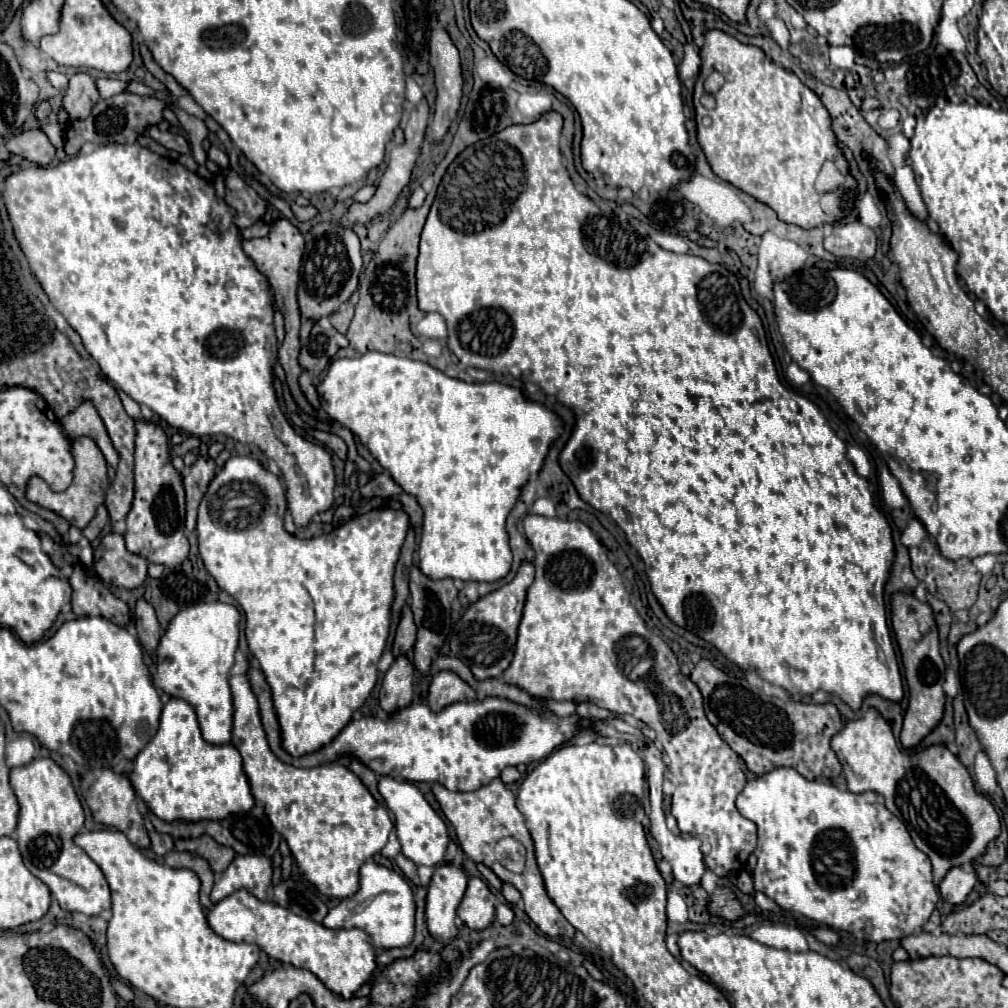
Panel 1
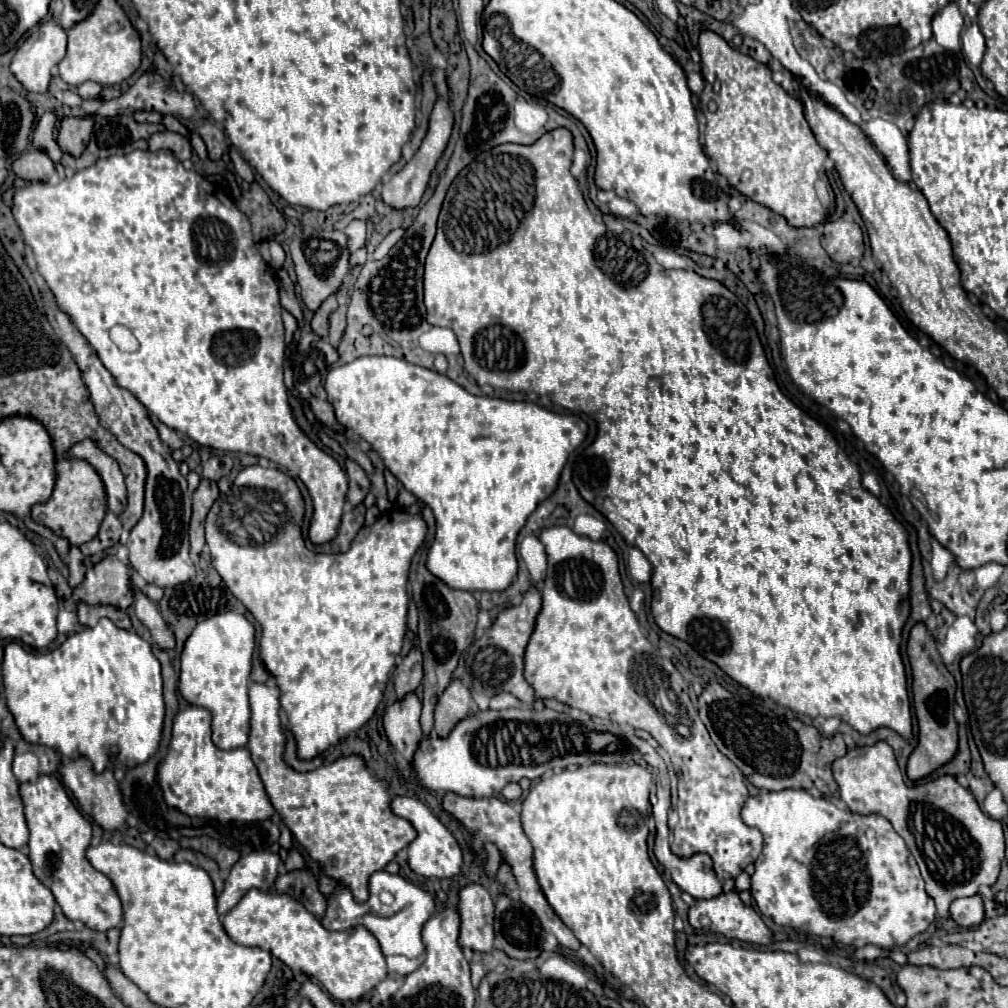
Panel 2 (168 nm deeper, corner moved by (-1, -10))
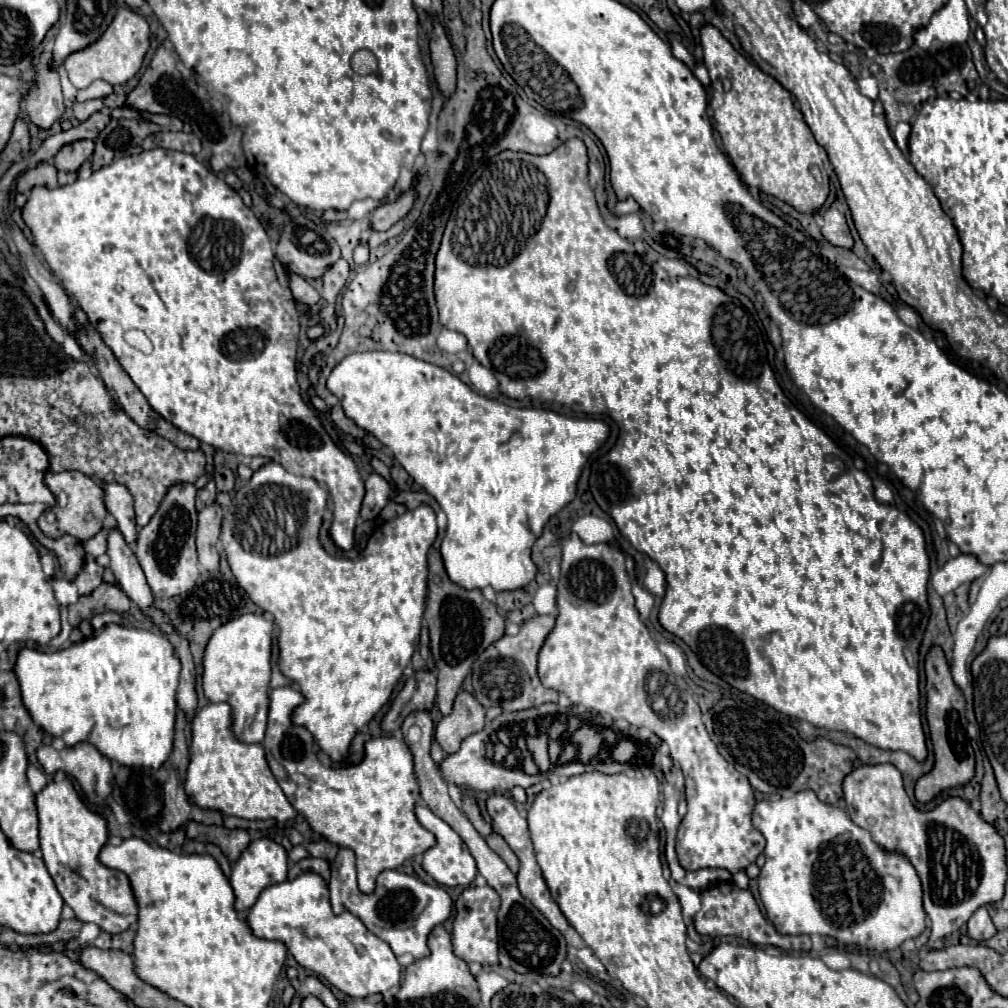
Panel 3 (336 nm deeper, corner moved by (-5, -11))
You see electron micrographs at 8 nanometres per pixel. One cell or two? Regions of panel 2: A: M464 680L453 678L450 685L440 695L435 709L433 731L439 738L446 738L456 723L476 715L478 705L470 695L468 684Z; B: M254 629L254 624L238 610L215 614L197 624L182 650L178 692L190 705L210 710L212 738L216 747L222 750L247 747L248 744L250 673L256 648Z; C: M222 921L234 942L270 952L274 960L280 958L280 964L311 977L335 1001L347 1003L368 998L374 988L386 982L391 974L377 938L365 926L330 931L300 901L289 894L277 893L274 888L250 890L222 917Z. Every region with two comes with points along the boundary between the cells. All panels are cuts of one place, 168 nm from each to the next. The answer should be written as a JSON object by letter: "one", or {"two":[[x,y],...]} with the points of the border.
{"A":"one","B":"one","C":"one"}

